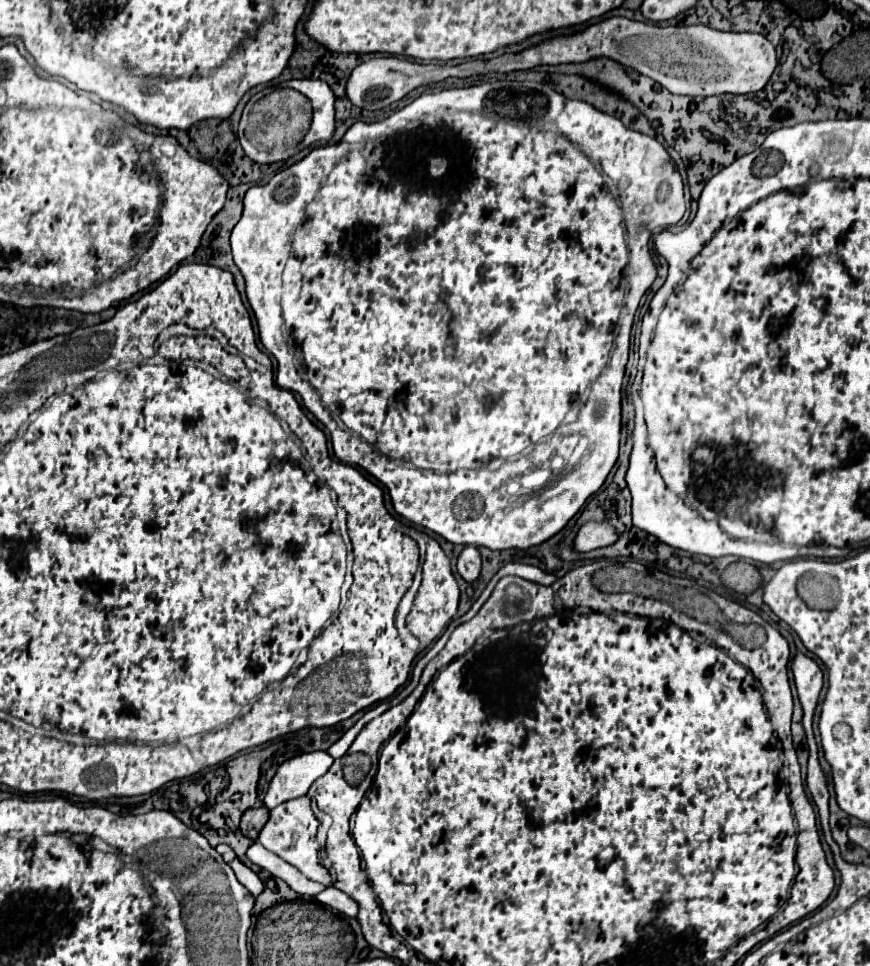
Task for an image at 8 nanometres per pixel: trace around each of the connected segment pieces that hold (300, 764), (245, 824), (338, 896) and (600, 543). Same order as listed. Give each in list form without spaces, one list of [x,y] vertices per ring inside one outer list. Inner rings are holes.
[[[308,752],[284,762],[270,782],[264,804],[274,808],[282,802],[304,796],[308,788],[328,772],[332,762],[334,758],[326,752]]]
[[[260,806],[260,808],[250,808],[242,814],[240,820],[240,832],[252,840],[258,838],[260,830],[264,828],[264,824],[268,822],[268,808]]]
[[[328,886],[328,888],[324,888],[320,894],[316,894],[314,896],[320,904],[324,904],[324,906],[328,906],[328,908],[334,908],[334,910],[338,910],[340,914],[346,914],[346,916],[356,916],[356,912],[358,912],[358,904],[348,896],[348,894],[344,894],[342,890],[338,890],[338,888],[334,888],[334,886]]]
[[[586,522],[584,526],[580,526],[572,548],[576,552],[590,552],[596,548],[604,548],[610,546],[618,540],[616,528],[608,522]]]

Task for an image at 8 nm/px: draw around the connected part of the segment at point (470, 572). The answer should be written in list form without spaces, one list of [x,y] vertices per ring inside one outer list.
[[[466,546],[458,556],[458,574],[466,582],[474,582],[480,574],[480,552],[476,546]]]

